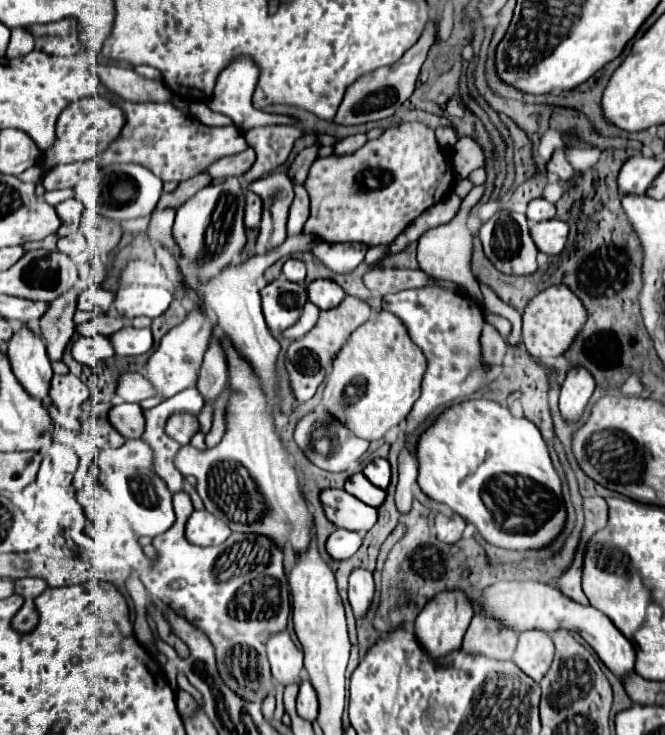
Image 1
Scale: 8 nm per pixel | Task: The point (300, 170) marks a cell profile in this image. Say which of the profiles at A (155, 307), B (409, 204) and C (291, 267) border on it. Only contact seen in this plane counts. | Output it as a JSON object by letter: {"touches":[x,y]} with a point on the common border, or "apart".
{"A":"apart","B":{"touches":[308,170]},"C":"apart"}

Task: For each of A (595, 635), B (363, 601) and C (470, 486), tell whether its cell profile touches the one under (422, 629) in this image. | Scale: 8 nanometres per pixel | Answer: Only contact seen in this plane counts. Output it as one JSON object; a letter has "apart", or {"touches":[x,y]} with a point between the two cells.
{"A":{"touches":[472,607]},"B":"apart","C":"apart"}

